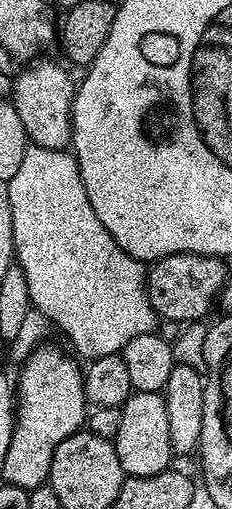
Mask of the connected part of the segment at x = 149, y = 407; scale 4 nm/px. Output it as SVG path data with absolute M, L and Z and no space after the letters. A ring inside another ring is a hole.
M132 392L121 406L119 431L113 438L113 446L119 455L119 463L126 477L159 475L170 468L175 454L171 447L171 423L167 423L167 407L161 393Z

